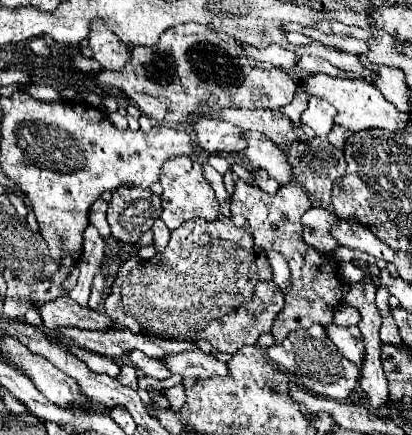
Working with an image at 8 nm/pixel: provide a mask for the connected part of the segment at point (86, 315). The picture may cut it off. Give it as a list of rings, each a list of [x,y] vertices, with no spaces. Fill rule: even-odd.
[[[61,296],[51,302],[43,302],[37,308],[43,318],[43,326],[49,330],[61,330],[61,328],[107,330],[107,326],[111,324],[111,318],[105,316],[101,310],[79,306],[69,296]]]

